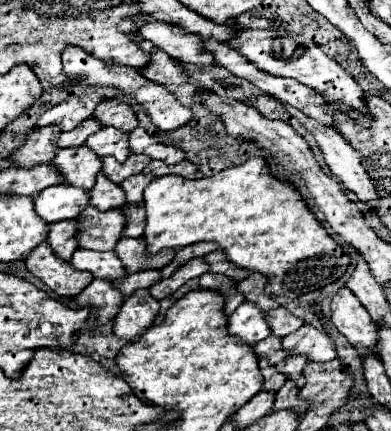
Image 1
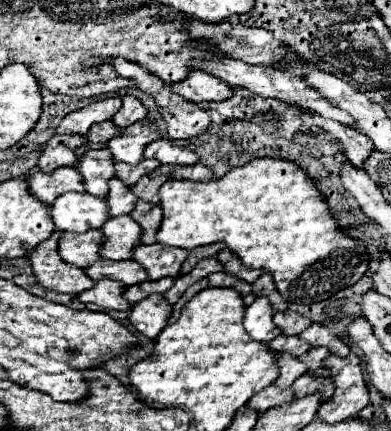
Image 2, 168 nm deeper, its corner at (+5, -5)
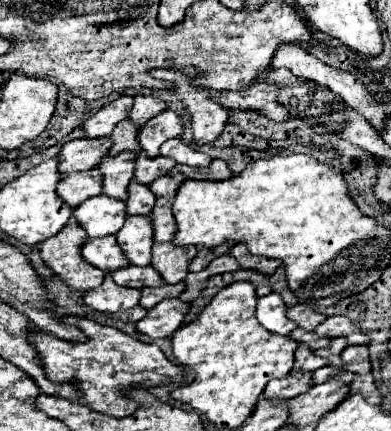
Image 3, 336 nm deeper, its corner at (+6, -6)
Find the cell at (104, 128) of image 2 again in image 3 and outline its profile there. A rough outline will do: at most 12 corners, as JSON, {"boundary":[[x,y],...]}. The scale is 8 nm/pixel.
{"boundary":[[122,120],[114,132],[110,154],[140,152],[140,128]]}

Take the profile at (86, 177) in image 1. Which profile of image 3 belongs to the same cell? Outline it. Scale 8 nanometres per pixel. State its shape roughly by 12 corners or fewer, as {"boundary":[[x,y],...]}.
{"boundary":[[136,152],[106,156],[98,166],[104,194],[126,200]]}

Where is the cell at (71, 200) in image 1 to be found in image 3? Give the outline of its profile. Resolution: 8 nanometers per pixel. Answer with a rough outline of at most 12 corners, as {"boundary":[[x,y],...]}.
{"boundary":[[88,198],[72,214],[90,238],[116,234],[122,200]]}

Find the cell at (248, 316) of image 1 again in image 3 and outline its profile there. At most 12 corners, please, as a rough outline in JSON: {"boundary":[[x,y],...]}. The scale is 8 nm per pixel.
{"boundary":[[278,292],[258,300],[256,318],[266,330],[288,336],[296,324]]}

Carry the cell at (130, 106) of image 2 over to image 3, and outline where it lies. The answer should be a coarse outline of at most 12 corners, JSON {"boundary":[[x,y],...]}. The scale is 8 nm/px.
{"boundary":[[136,96],[130,120],[146,124],[168,108],[154,96]]}

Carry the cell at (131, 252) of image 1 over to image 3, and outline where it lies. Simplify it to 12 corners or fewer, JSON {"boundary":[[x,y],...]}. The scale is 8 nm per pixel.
{"boundary":[[154,244],[152,266],[166,284],[186,278],[196,246]]}

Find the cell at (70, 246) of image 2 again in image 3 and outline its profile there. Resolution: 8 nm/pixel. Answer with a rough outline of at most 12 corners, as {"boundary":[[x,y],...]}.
{"boundary":[[116,236],[88,240],[86,262],[104,272],[130,266]]}

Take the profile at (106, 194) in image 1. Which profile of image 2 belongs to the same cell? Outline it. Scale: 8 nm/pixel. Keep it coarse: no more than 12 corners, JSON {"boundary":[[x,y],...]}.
{"boundary":[[113,177],[105,203],[109,215],[133,211],[137,197]]}

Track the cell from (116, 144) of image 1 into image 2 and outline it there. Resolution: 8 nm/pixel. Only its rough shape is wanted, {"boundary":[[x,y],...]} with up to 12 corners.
{"boundary":[[145,119],[121,129],[105,147],[115,161],[137,165],[161,137]]}

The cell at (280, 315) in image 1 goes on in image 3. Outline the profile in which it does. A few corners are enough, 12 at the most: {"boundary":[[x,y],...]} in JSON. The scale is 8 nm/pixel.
{"boundary":[[308,304],[288,308],[288,318],[304,330],[326,320]]}

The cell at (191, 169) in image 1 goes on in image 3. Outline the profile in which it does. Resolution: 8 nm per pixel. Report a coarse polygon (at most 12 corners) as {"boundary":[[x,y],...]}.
{"boundary":[[224,160],[206,167],[176,164],[169,174],[195,180],[228,180],[232,172]]}

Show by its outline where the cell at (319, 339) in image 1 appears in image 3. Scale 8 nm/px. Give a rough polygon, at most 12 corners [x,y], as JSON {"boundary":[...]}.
{"boundary":[[344,316],[328,317],[315,329],[319,336],[344,337],[349,345],[370,343]]}

